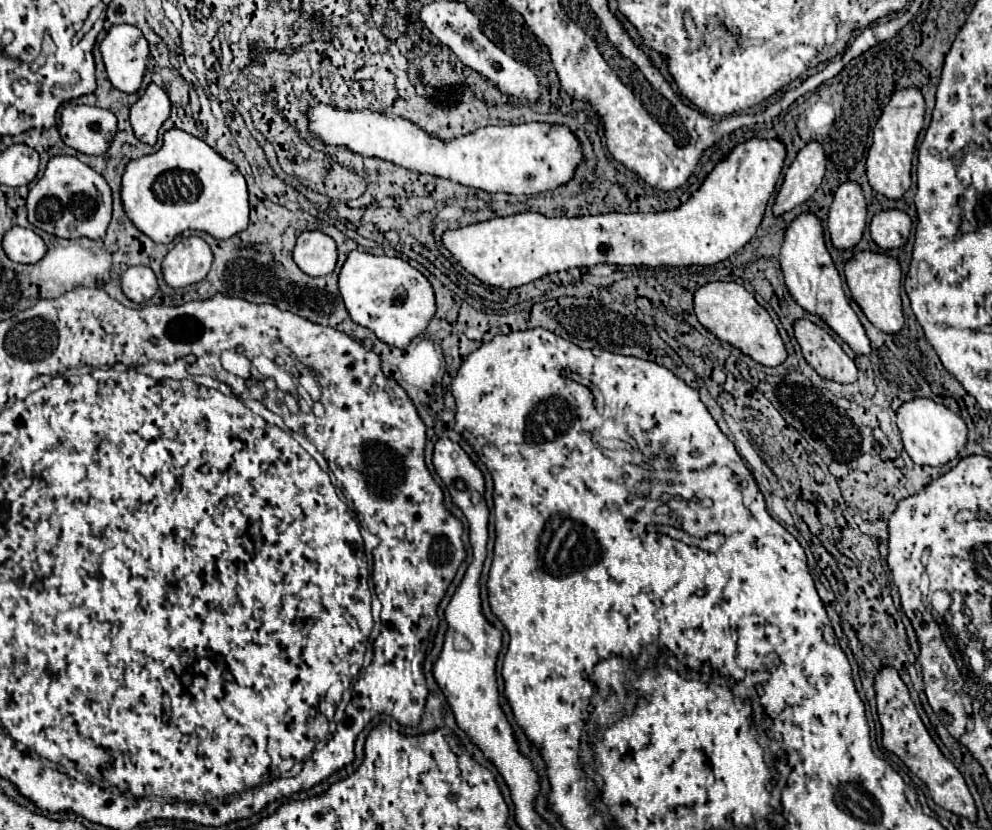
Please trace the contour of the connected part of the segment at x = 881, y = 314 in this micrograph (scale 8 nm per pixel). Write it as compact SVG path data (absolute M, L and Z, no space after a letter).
M858 251L858 253L854 253L852 259L846 261L844 275L846 275L846 283L850 287L852 299L860 305L860 309L864 311L864 315L876 329L880 329L884 333L896 333L902 329L902 325L904 325L902 301L900 301L902 271L894 257L890 257L886 253Z

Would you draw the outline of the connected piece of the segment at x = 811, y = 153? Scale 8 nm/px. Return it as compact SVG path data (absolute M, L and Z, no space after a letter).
M818 141L806 143L806 147L798 151L796 159L792 161L792 165L784 175L784 183L780 187L774 205L774 215L782 215L784 211L790 211L792 207L810 199L812 193L822 183L824 173L826 173L824 147Z

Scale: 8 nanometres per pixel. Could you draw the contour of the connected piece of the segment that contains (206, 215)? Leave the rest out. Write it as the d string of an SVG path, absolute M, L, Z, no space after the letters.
M180 129L166 131L164 145L156 153L126 165L122 203L134 225L156 243L170 243L188 229L230 239L248 227L250 207L244 175L208 143Z

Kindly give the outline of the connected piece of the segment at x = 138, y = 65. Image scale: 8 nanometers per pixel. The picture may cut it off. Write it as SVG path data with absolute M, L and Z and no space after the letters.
M114 25L104 37L100 51L110 83L126 95L136 95L148 61L148 41L142 31L134 25Z

